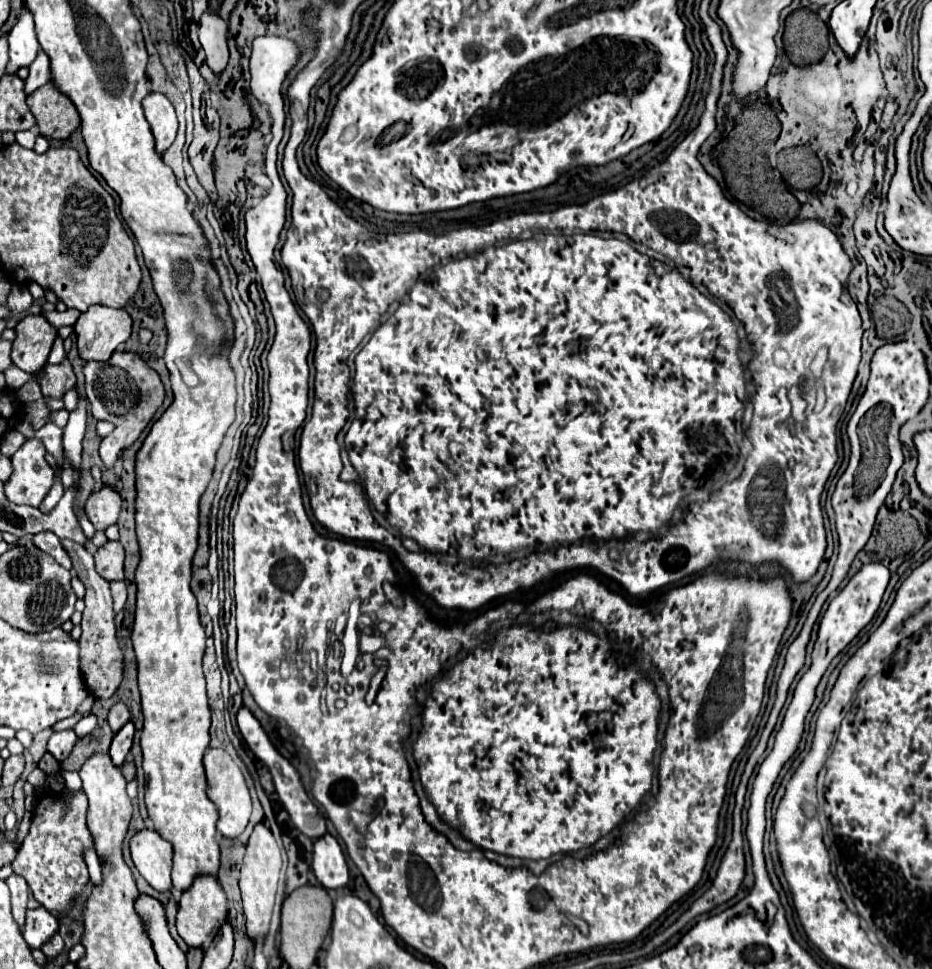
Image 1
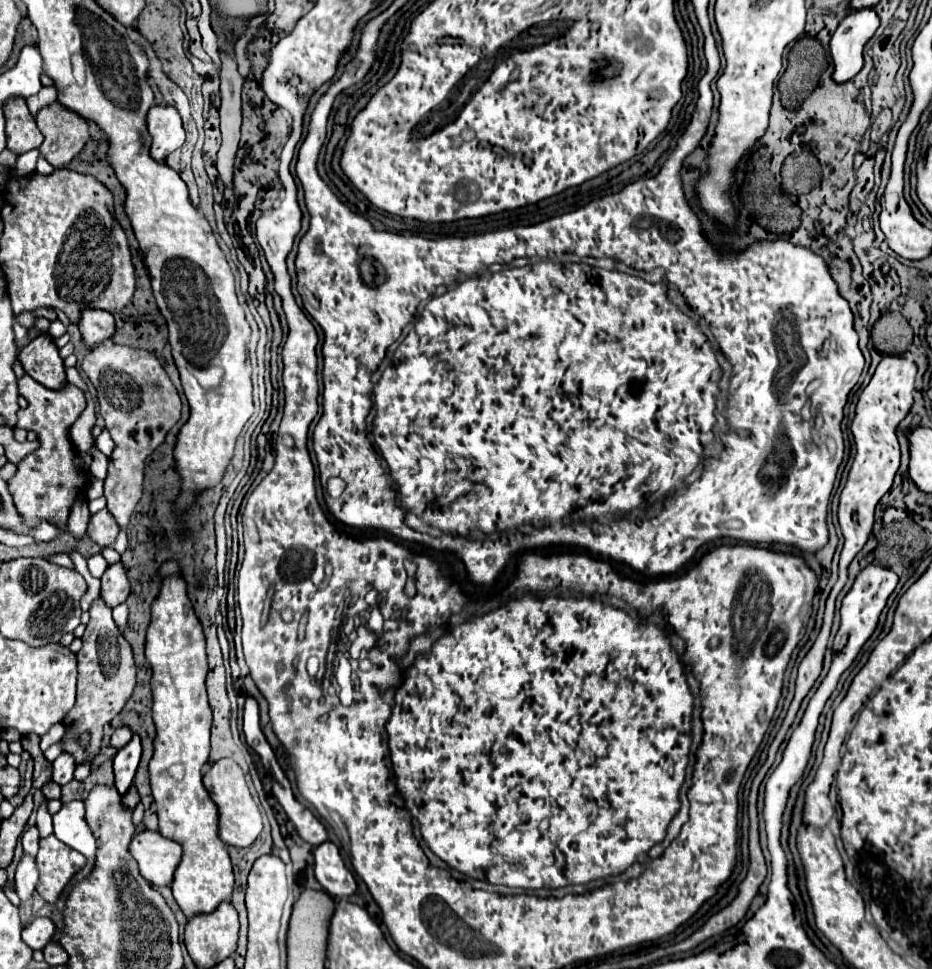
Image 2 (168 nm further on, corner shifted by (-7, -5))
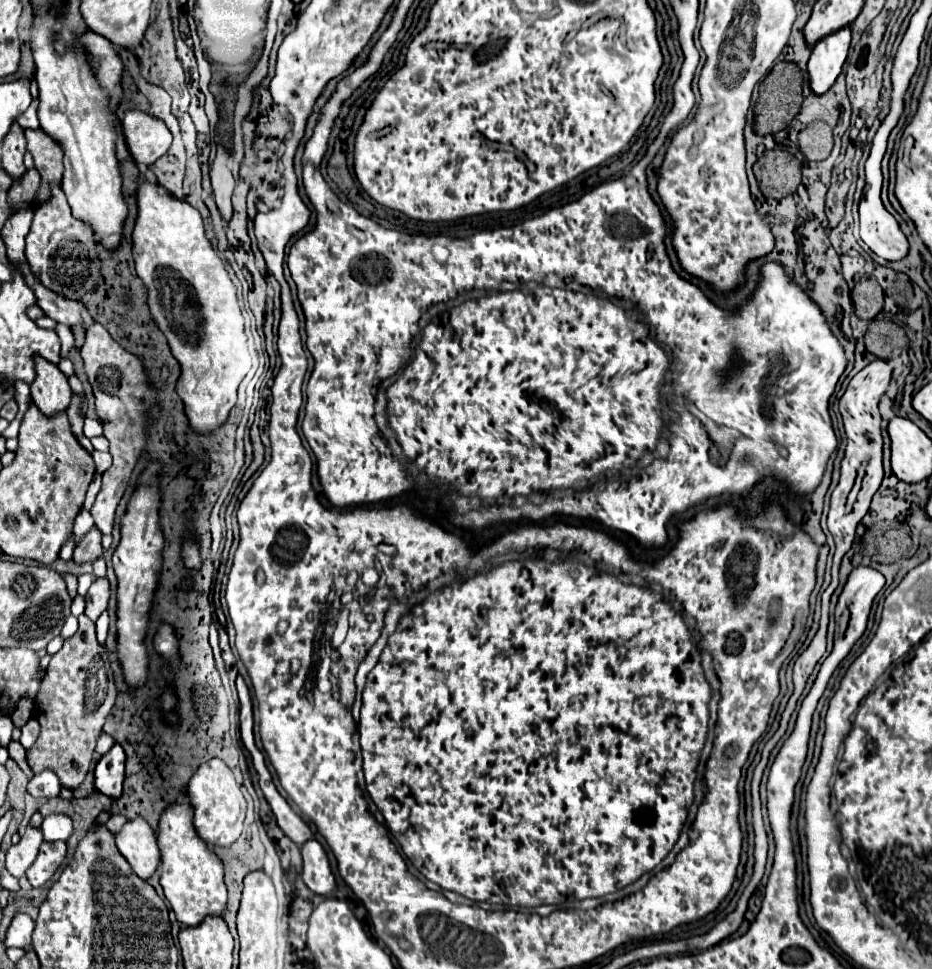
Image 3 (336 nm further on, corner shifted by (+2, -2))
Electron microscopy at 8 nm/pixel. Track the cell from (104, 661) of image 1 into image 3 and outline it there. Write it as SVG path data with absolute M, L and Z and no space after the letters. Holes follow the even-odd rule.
M78 616L78 632L64 642L58 654L52 656L50 666L46 670L46 676L40 684L40 694L36 694L36 706L34 706L34 718L40 722L40 736L36 744L28 750L28 766L34 774L40 774L44 770L52 770L60 778L60 786L68 790L76 790L90 766L96 740L102 732L102 726L106 722L106 716L110 714L114 702L116 702L116 686L112 668L108 662L108 652L104 646L96 642L96 630L94 622L88 622L88 618Z

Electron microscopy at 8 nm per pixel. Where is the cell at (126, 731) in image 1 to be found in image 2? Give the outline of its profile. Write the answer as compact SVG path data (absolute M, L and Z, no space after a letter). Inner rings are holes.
M133 735L133 739L125 747L121 747L113 759L115 787L121 795L125 795L125 791L131 787L139 759L141 759L141 739Z

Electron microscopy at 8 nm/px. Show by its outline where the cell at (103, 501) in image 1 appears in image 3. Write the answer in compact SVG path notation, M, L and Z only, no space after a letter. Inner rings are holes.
M94 526L86 536L84 536L84 540L74 548L74 562L76 564L84 564L84 562L94 562L94 560L98 560L100 556L102 556L102 544L100 544L100 540L102 540L102 534L98 532L98 528Z

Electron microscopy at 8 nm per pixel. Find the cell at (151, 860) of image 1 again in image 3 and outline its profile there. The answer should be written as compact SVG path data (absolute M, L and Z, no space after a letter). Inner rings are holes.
M144 818L128 820L120 832L114 834L120 854L128 860L132 870L148 880L160 862L160 850L156 844L156 834Z

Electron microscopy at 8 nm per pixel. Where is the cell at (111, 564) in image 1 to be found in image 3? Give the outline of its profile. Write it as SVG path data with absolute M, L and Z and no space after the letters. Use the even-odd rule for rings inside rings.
M96 578L96 582L90 586L86 594L86 616L96 622L98 616L108 608L108 598L110 598L110 584L106 578Z

